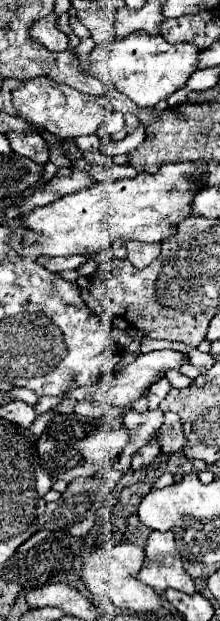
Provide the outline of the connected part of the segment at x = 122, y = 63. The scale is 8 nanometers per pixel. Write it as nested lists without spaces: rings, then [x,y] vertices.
[[[145,32],[129,34],[123,40],[115,40],[107,46],[95,46],[91,52],[91,68],[85,70],[77,60],[73,66],[95,78],[109,78],[117,90],[127,94],[139,106],[155,106],[159,100],[171,96],[187,84],[193,72],[197,72],[201,50],[195,44],[169,44],[163,38],[149,36]]]

